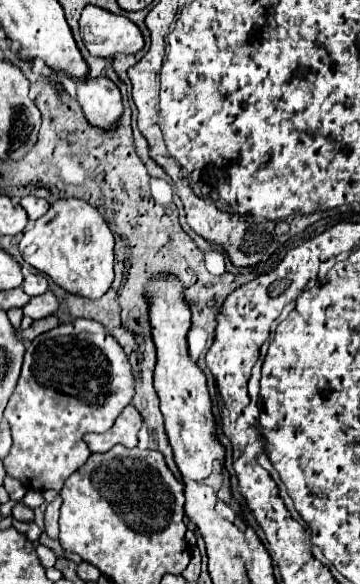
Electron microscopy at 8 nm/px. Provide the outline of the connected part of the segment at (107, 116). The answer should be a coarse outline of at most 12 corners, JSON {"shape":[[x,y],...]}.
{"shape":[[109,77],[73,79],[89,123],[113,129],[123,113]]}

